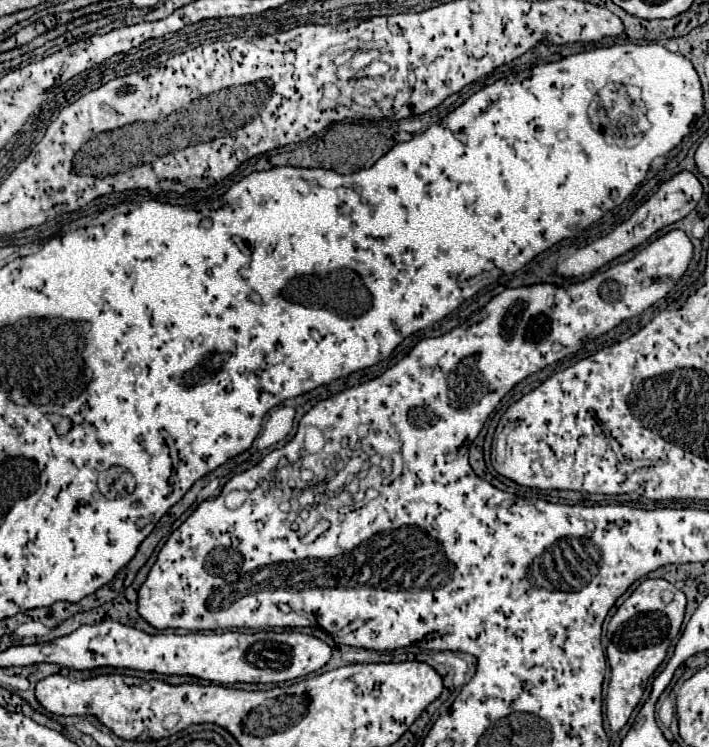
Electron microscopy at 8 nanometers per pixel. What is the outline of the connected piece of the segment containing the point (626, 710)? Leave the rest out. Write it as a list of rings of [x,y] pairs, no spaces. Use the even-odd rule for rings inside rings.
[[[645,579],[631,595],[629,599],[617,609],[617,613],[611,617],[609,627],[607,627],[607,648],[605,650],[608,665],[611,665],[611,679],[609,679],[609,691],[606,694],[605,714],[609,719],[611,731],[621,731],[625,727],[625,723],[629,721],[633,709],[637,707],[637,703],[641,701],[647,681],[649,677],[655,673],[655,669],[663,663],[667,649],[671,645],[671,641],[677,637],[681,623],[683,623],[683,613],[685,613],[685,593],[679,591],[677,587],[673,587],[669,581],[665,579]],[[669,589],[673,591],[673,601],[671,603],[663,603],[661,601],[661,593]]]

